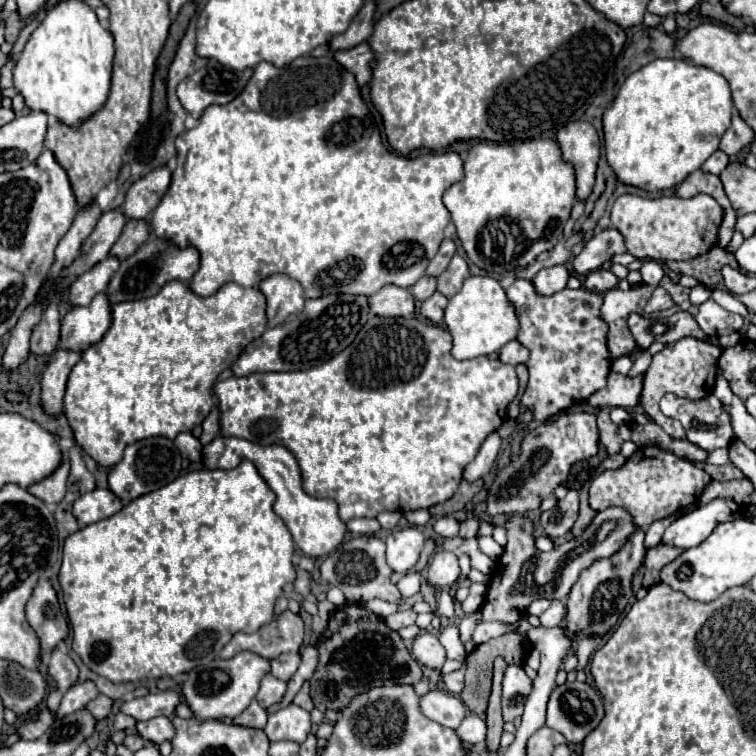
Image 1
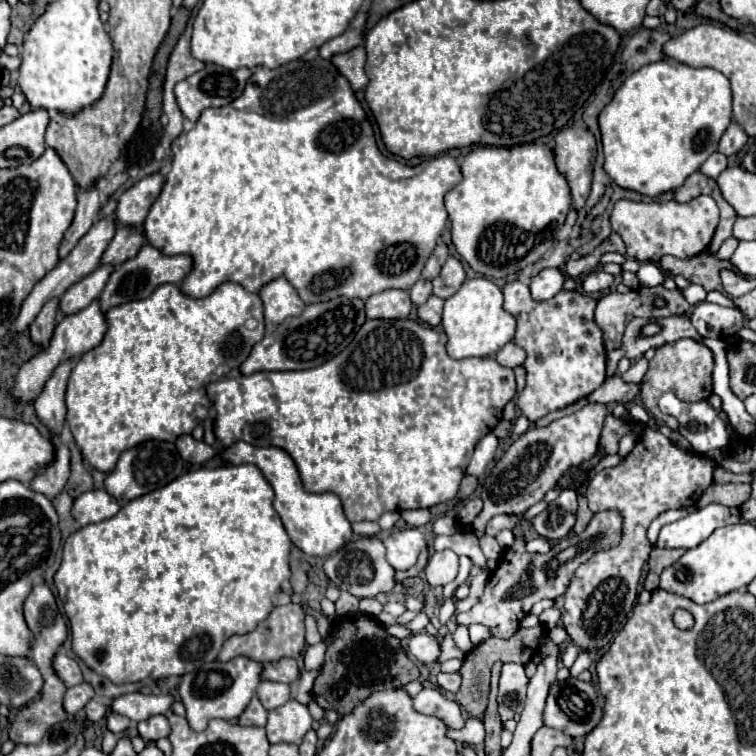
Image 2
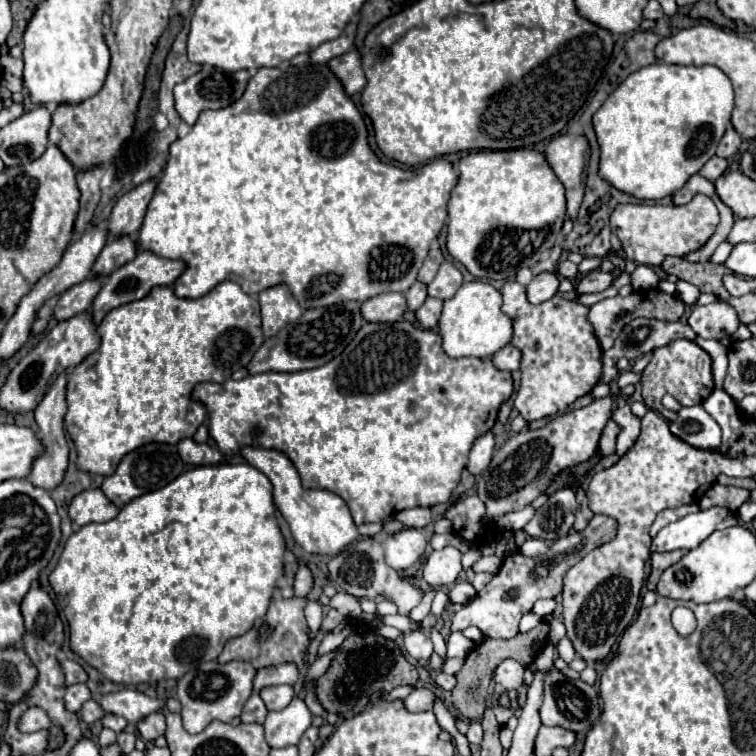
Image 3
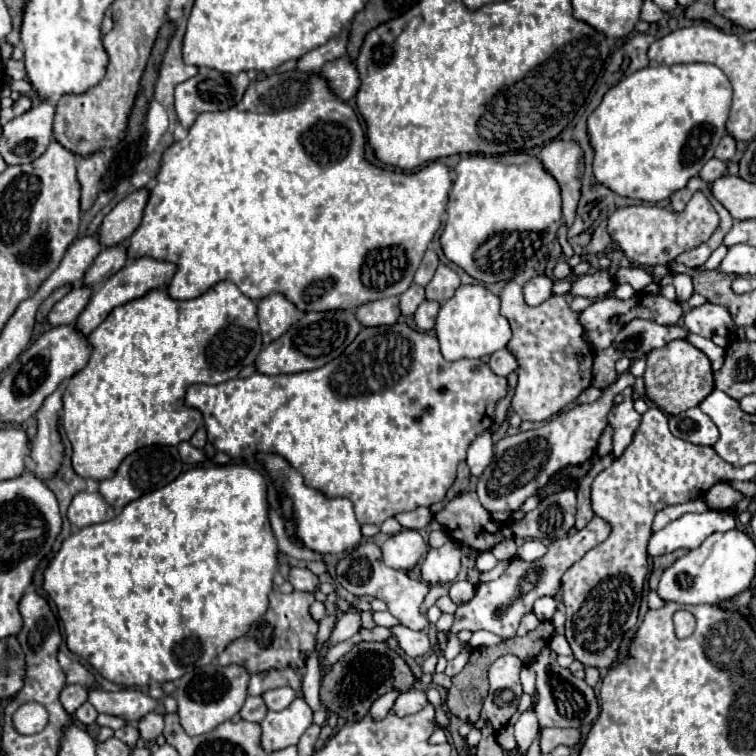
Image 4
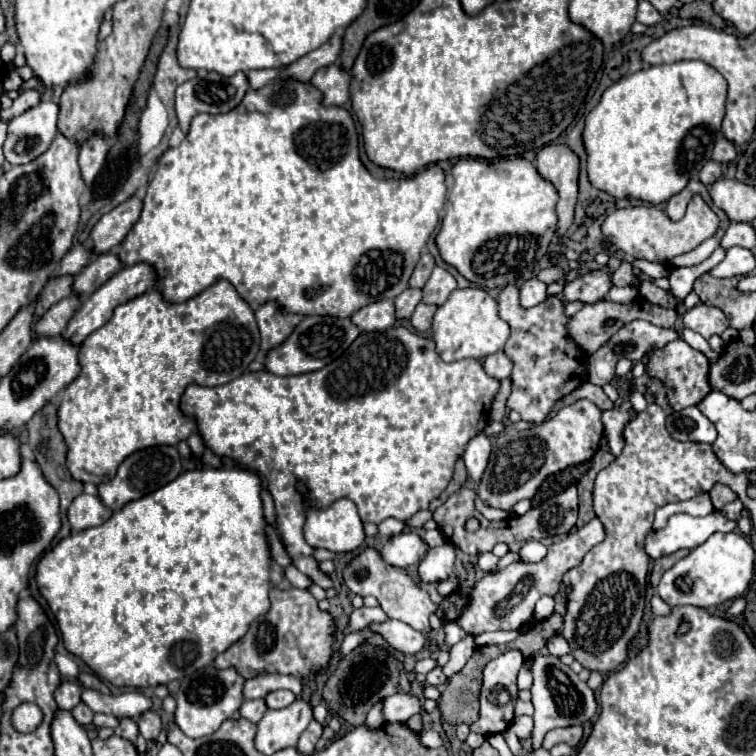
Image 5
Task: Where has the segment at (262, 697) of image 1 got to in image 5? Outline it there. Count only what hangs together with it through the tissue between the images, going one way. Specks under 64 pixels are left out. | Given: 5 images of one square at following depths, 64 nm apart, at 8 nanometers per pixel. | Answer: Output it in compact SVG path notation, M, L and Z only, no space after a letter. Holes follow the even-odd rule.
M274 690L266 696L266 706L272 710L280 710L286 708L288 704L292 704L296 700L296 696L290 690Z

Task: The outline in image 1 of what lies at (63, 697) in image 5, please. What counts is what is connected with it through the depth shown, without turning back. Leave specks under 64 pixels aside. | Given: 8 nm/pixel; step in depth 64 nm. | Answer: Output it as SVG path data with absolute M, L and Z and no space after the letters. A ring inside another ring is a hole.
M86 680L86 682L80 682L80 684L74 684L62 698L60 702L60 708L58 708L58 718L66 716L66 714L72 714L76 710L82 710L90 700L94 700L98 696L98 690L94 686L94 682Z

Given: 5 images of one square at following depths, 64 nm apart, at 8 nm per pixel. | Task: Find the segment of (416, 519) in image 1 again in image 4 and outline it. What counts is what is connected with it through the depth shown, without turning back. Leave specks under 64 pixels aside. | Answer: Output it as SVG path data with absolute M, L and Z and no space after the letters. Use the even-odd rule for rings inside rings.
M416 508L412 512L404 512L404 514L398 514L396 520L404 526L404 528L410 528L410 530L420 530L424 526L430 524L432 520L432 512L428 508Z

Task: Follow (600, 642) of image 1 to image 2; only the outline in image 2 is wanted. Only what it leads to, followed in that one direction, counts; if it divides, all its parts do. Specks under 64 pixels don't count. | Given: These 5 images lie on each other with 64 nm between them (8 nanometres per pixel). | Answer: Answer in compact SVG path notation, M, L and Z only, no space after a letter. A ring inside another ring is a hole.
M579 651L577 659L570 668L571 678L577 678L578 674L591 666L591 664L594 662L594 657L592 656L594 654L595 653L593 651Z

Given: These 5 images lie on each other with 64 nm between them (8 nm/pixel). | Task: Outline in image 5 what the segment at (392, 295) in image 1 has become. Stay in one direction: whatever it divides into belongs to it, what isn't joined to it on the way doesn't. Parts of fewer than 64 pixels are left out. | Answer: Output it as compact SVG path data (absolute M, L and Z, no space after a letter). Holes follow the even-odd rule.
M390 300L374 302L352 314L352 324L360 328L360 332L384 332L394 326L394 304Z

